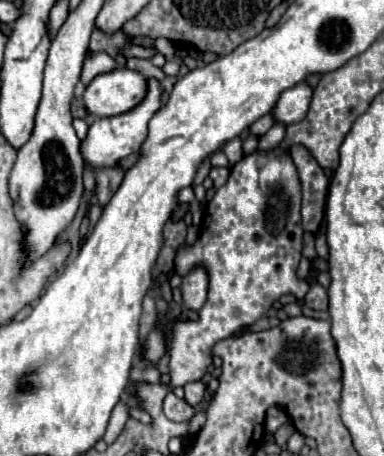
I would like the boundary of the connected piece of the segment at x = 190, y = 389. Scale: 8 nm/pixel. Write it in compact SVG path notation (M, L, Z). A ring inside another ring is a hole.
M207 376L201 378L201 380L197 380L197 382L189 382L189 384L183 386L183 388L185 388L185 402L187 402L189 406L195 408L195 406L203 400L203 394L205 394L205 382L207 382Z

